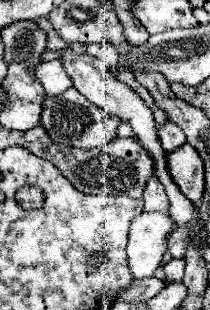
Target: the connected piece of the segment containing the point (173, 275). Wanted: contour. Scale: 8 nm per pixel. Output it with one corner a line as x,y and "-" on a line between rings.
184,258
170,260
168,264
164,264
164,272
166,272
168,282
180,282
182,280
182,274
184,274
184,266
186,266
186,260

